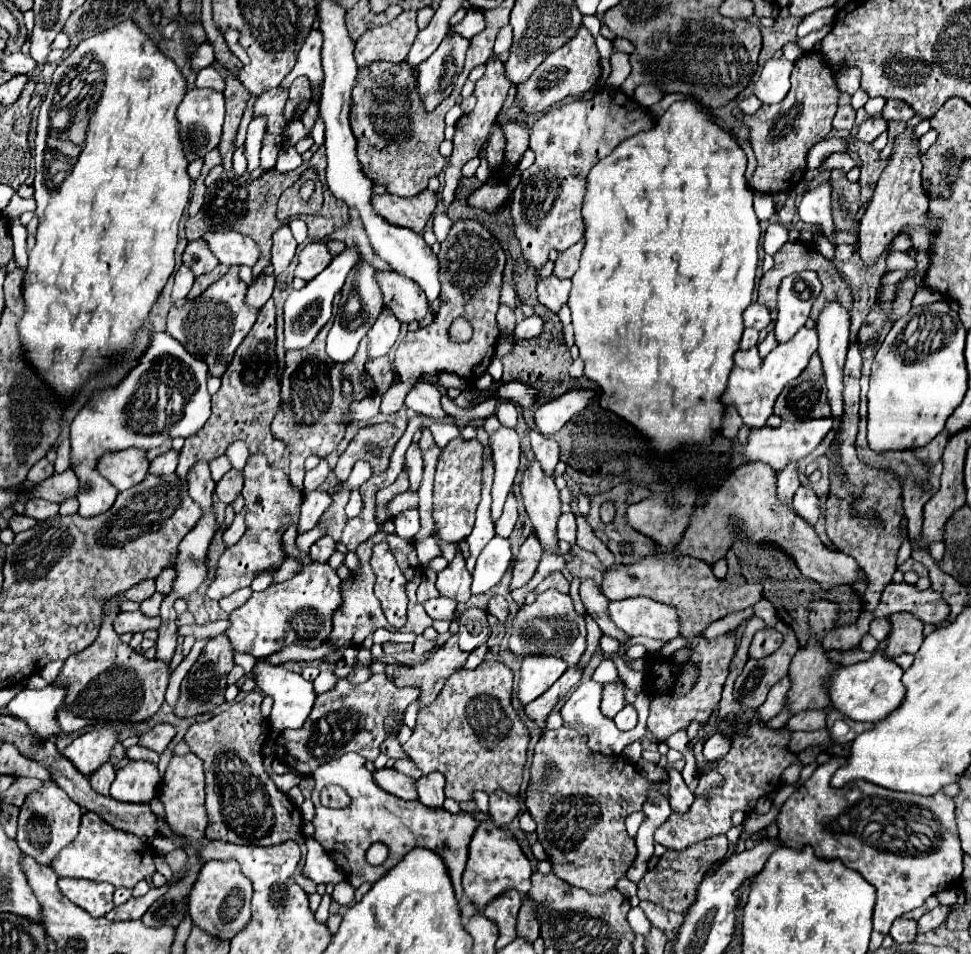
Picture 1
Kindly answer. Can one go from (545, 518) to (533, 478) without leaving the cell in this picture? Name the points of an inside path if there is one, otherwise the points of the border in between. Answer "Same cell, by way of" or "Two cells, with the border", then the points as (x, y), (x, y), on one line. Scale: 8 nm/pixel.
Same cell, by way of (540, 513)

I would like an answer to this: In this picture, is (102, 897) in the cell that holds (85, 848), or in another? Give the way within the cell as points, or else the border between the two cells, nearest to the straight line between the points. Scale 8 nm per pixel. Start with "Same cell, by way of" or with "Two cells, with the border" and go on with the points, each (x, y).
Two cells, with the border (59, 878), (68, 877), (93, 880), (94, 882), (107, 882), (110, 883), (112, 886), (115, 886), (115, 889)

